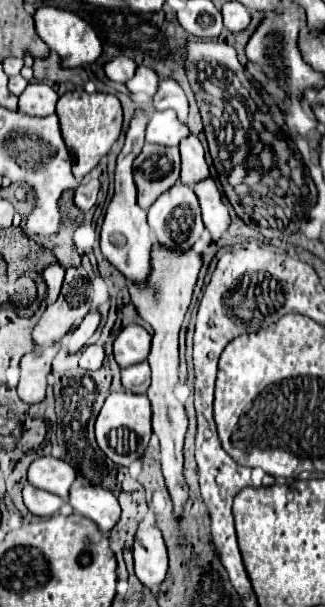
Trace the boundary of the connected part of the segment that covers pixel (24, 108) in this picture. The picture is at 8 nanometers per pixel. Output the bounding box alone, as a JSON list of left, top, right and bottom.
[19,82,59,116]

